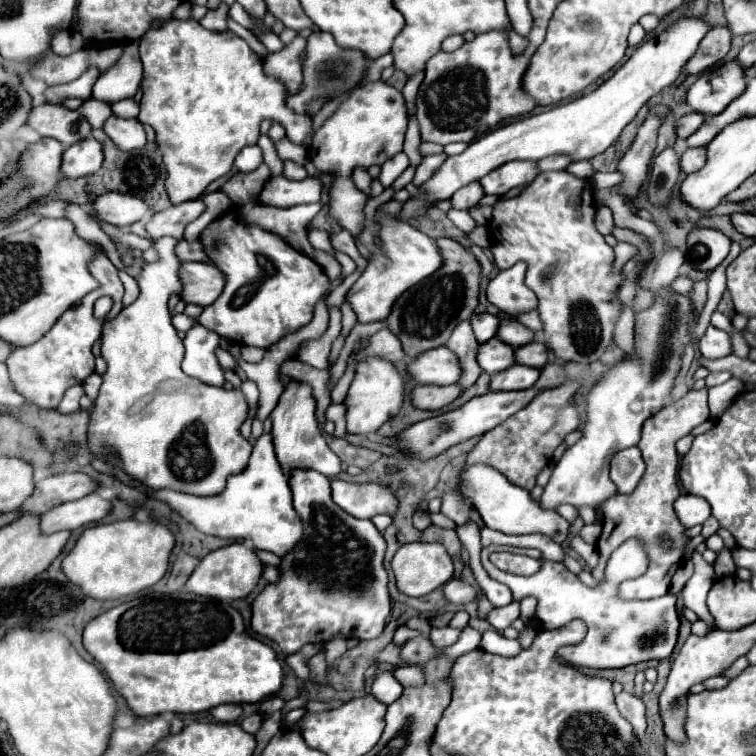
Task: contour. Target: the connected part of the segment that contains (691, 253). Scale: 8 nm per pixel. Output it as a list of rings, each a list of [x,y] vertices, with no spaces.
[[[696,226],[688,234],[688,250],[686,250],[686,260],[696,268],[710,272],[730,252],[730,240],[714,228],[700,228]]]

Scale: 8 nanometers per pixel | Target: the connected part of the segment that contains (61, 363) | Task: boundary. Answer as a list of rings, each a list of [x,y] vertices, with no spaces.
[[[106,254],[96,256],[90,264],[90,272],[94,274],[96,280],[100,280],[100,288],[86,294],[74,308],[70,308],[70,312],[64,312],[60,316],[58,324],[54,324],[54,328],[50,332],[46,332],[46,336],[42,336],[42,340],[38,340],[36,344],[30,344],[30,348],[18,348],[6,360],[10,380],[16,386],[16,392],[22,392],[22,396],[26,396],[30,400],[42,396],[42,408],[56,408],[60,404],[64,392],[68,390],[68,386],[82,384],[94,372],[92,344],[102,334],[102,322],[94,318],[94,310],[92,310],[94,302],[102,296],[110,296],[112,298],[110,316],[116,316],[122,310],[124,286],[118,278],[116,266],[112,266],[108,256]]]

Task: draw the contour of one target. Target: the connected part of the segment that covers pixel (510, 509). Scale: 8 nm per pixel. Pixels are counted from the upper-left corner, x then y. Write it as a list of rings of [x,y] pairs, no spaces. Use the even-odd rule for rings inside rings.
[[[474,464],[468,466],[458,474],[458,490],[462,496],[466,496],[472,504],[474,510],[480,514],[482,522],[498,532],[504,534],[546,534],[550,536],[556,544],[562,544],[568,536],[568,522],[554,510],[542,510],[538,506],[538,500],[530,498],[530,492],[510,484],[496,468],[490,468],[488,464]]]

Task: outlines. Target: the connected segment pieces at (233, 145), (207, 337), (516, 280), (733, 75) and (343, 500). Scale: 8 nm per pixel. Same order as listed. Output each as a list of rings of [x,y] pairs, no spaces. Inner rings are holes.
[[[172,18],[160,28],[152,28],[142,36],[140,60],[144,64],[144,96],[138,120],[142,124],[150,124],[156,130],[156,142],[162,150],[168,170],[166,190],[174,206],[196,200],[212,180],[228,174],[232,170],[236,154],[242,148],[256,144],[260,136],[260,122],[264,118],[282,122],[288,138],[296,144],[302,144],[310,134],[312,120],[290,112],[290,108],[286,106],[286,88],[278,80],[264,74],[260,56],[252,52],[250,46],[230,30],[210,32],[196,20]]]
[[[196,324],[184,338],[184,360],[182,370],[198,378],[210,386],[222,386],[224,384],[224,370],[216,360],[216,348],[220,346],[220,336],[202,328],[202,324]]]
[[[518,262],[512,268],[502,270],[488,284],[488,290],[486,290],[488,300],[510,316],[534,310],[538,306],[538,300],[534,292],[524,284],[524,274],[526,274],[524,262]]]
[[[738,60],[706,70],[688,90],[686,104],[702,114],[720,114],[746,90],[746,72]]]
[[[332,480],[332,500],[354,518],[372,518],[374,514],[396,512],[394,494],[380,484],[352,484]]]

